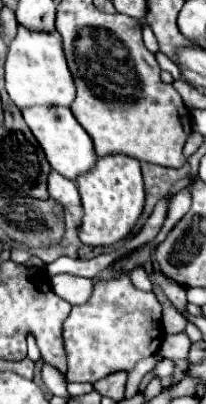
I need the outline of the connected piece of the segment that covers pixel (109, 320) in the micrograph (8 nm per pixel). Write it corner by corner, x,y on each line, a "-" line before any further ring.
127,274
95,280
91,298
83,306
73,306
63,322
67,380
93,384
109,374
131,370
141,358
159,350
157,328
161,328
161,304
153,292
137,290

